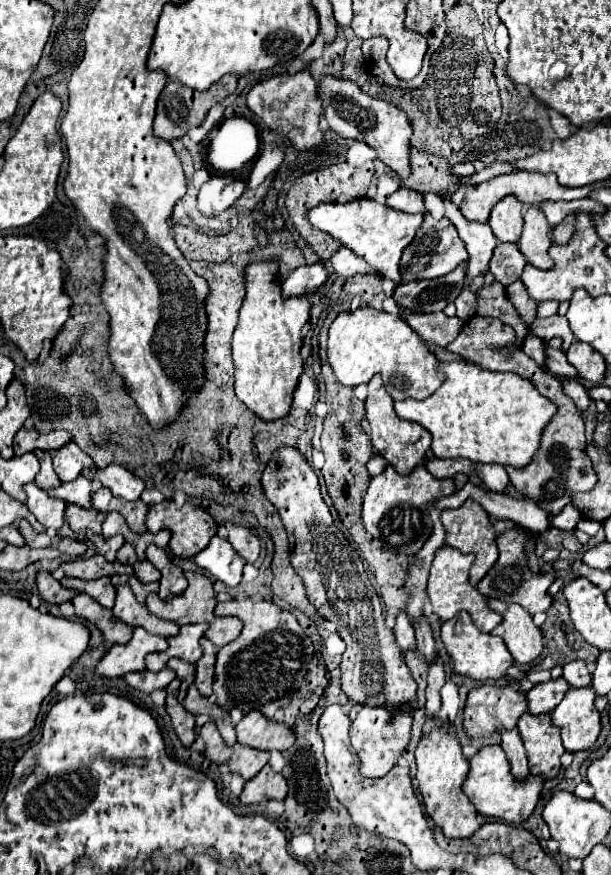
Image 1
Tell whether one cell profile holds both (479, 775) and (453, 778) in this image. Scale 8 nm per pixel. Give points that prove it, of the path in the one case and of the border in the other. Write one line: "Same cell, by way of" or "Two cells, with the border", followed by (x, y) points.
Two cells, with the border (470, 760), (470, 771), (463, 783), (462, 790), (469, 798), (469, 801), (475, 806), (478, 813)

